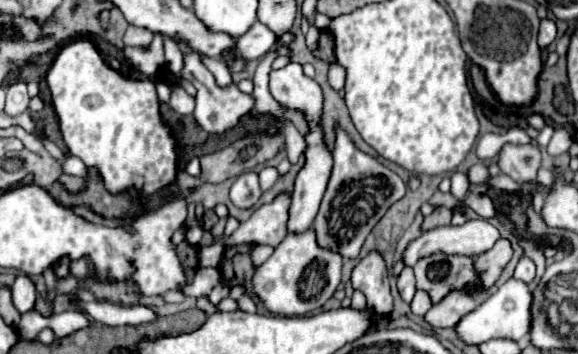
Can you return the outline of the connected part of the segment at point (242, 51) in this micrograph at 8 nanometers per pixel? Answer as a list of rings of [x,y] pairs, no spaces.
[[[254,22],[250,26],[250,30],[246,34],[238,36],[234,40],[234,46],[228,52],[224,52],[220,58],[226,64],[230,64],[236,58],[240,58],[244,62],[258,60],[272,48],[274,42],[276,42],[276,36],[272,36],[272,32],[268,32],[268,28],[264,28],[264,24]]]

